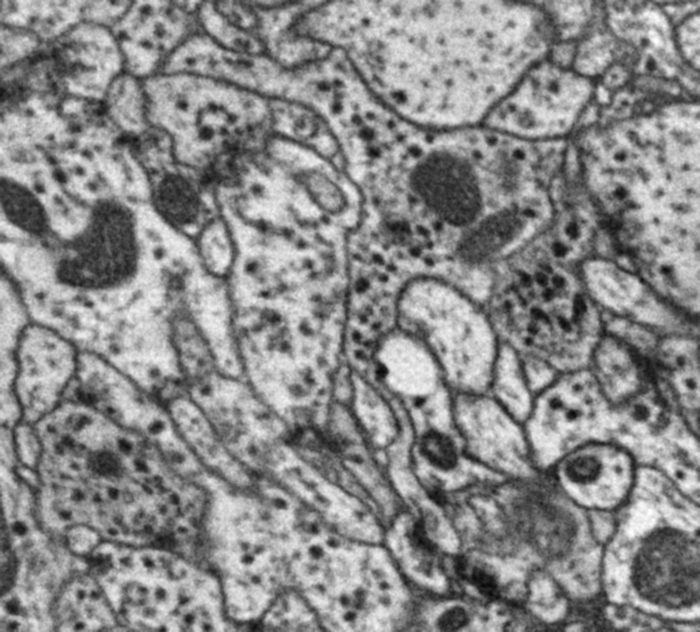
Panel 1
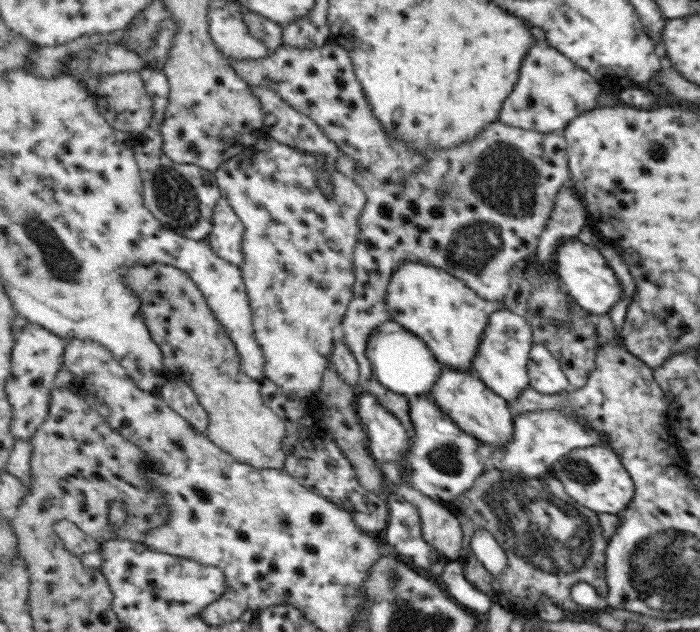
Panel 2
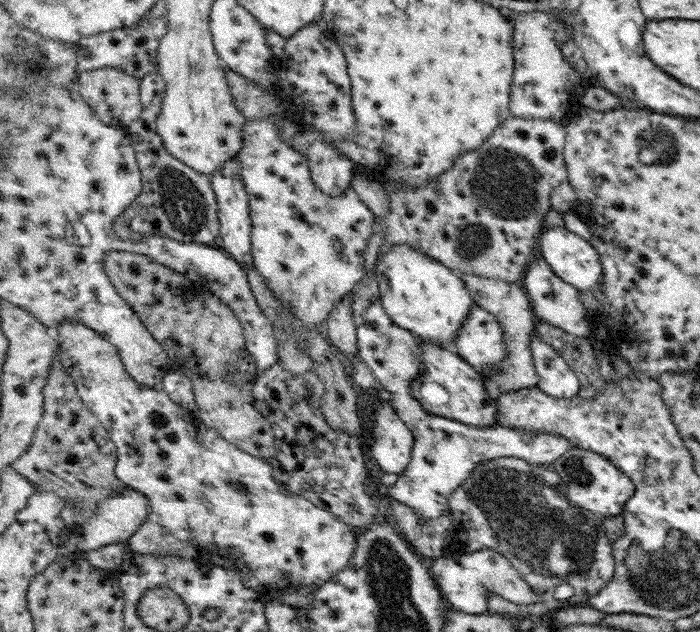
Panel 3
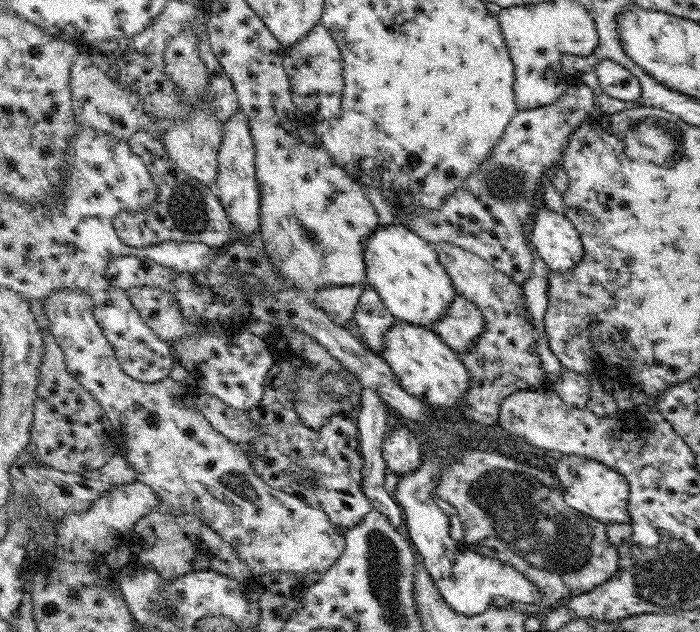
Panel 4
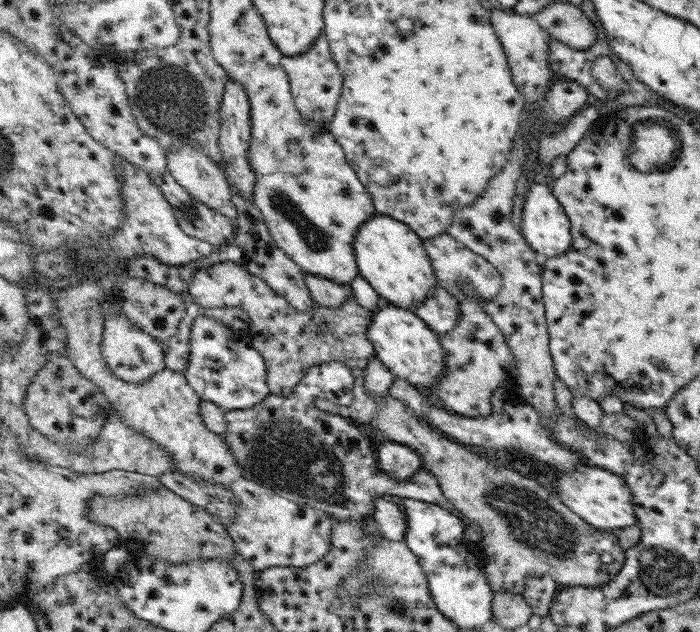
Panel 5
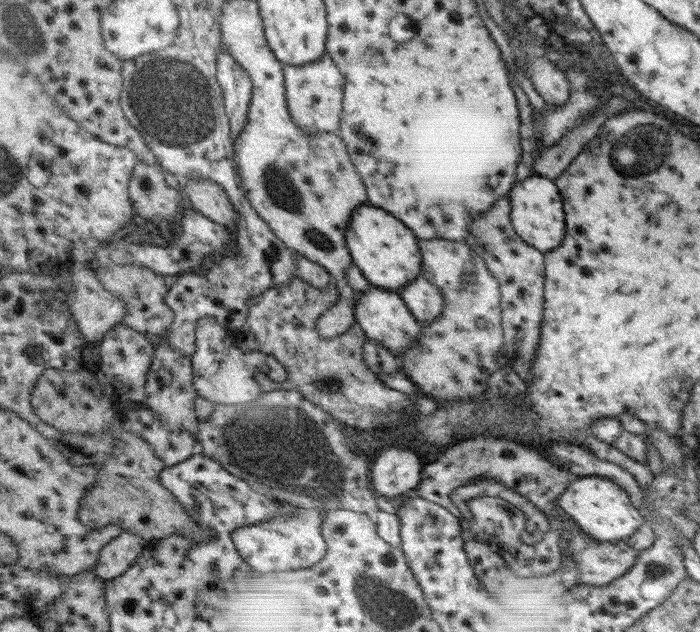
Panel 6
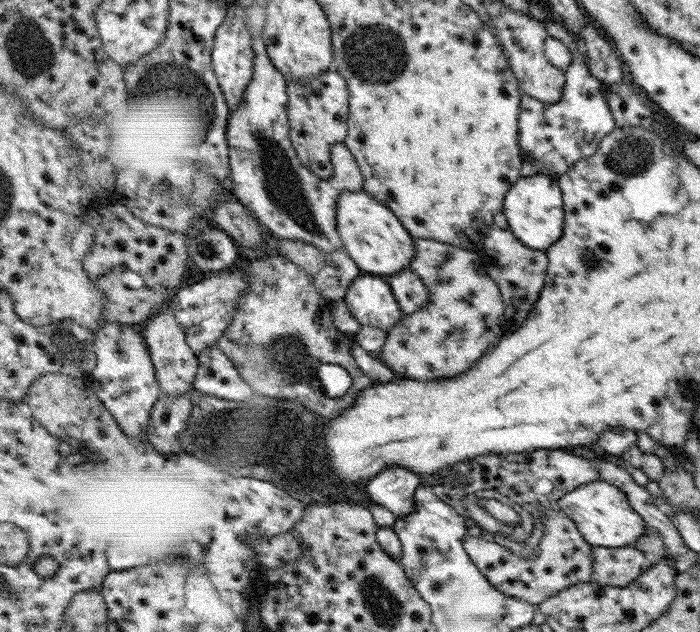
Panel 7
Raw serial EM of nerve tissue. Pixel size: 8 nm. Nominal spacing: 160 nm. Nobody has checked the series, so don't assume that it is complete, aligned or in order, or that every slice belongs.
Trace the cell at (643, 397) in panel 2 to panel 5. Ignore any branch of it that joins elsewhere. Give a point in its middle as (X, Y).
(677, 506)

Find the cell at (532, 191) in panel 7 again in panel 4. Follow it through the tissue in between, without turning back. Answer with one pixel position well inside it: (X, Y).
(556, 238)

